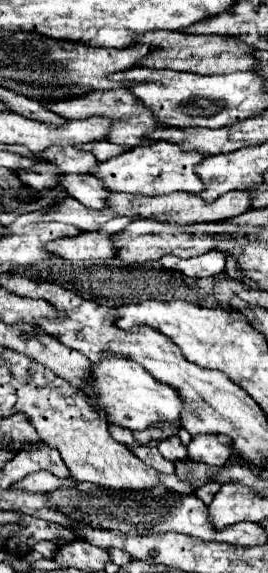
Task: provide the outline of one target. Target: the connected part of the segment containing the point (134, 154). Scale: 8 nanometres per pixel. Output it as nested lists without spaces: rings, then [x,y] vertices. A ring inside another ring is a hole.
[[[155,142],[151,146],[137,146],[117,158],[111,158],[107,162],[101,162],[97,168],[91,170],[97,178],[105,180],[105,186],[113,192],[131,192],[131,194],[147,194],[147,196],[159,196],[169,194],[175,190],[185,192],[203,192],[203,180],[195,176],[195,166],[205,160],[201,152],[195,150],[183,150],[179,144],[173,142]]]

